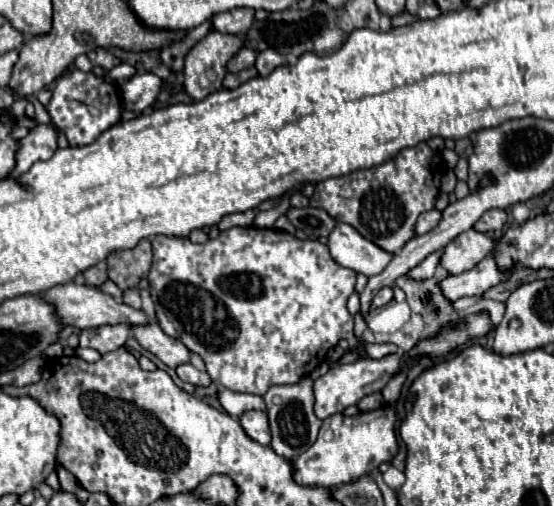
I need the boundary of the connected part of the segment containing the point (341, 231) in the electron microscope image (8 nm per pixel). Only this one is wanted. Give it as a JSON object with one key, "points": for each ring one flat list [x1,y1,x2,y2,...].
{"points":[[340,223,336,233,328,237,328,247,334,261,366,277,382,273,392,259,392,253,380,249,376,243,362,237,352,225,346,223]]}

